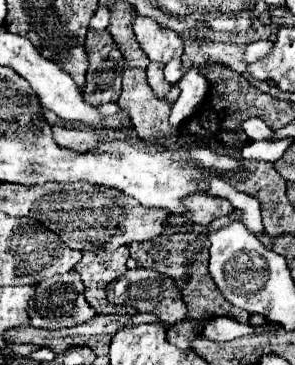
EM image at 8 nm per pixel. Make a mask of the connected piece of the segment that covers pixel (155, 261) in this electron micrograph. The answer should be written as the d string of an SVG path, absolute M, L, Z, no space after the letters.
M201 233L159 235L151 241L129 245L131 257L137 261L137 265L145 267L145 269L155 269L157 273L161 273L165 277L171 277L175 281L179 293L181 293L181 299L187 305L185 319L167 329L167 341L171 345L175 345L177 349L187 349L191 345L191 341L203 331L205 323L209 323L209 319L221 317L225 313L235 313L235 307L219 293L217 285L213 283L213 279L207 271L209 245L211 243L209 243L207 235L201 235Z

